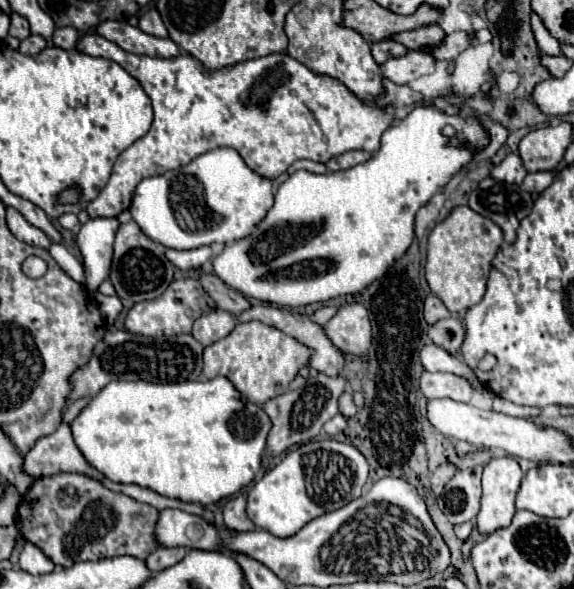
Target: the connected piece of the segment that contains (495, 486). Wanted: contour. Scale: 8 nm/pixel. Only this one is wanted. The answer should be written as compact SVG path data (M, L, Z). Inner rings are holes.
M494 458L486 464L482 476L482 508L476 516L476 528L488 536L512 522L514 496L520 488L522 470L512 458Z

